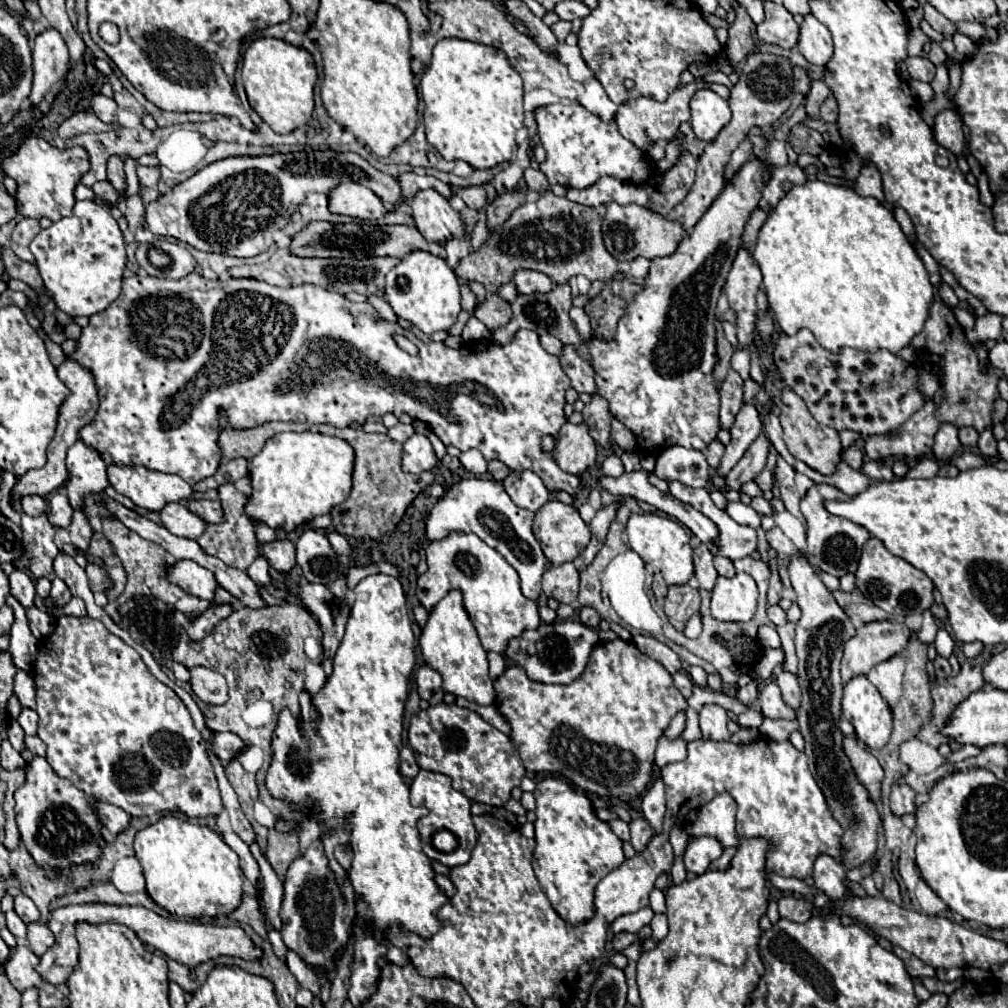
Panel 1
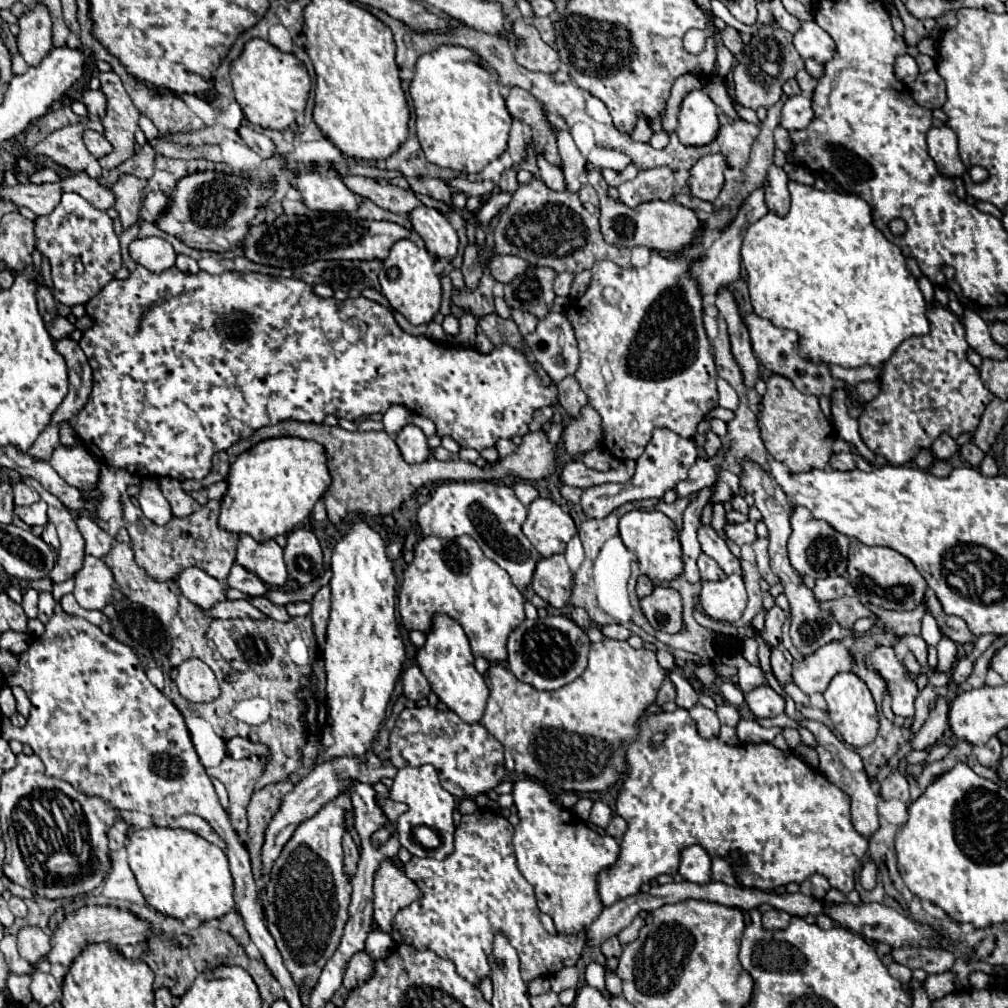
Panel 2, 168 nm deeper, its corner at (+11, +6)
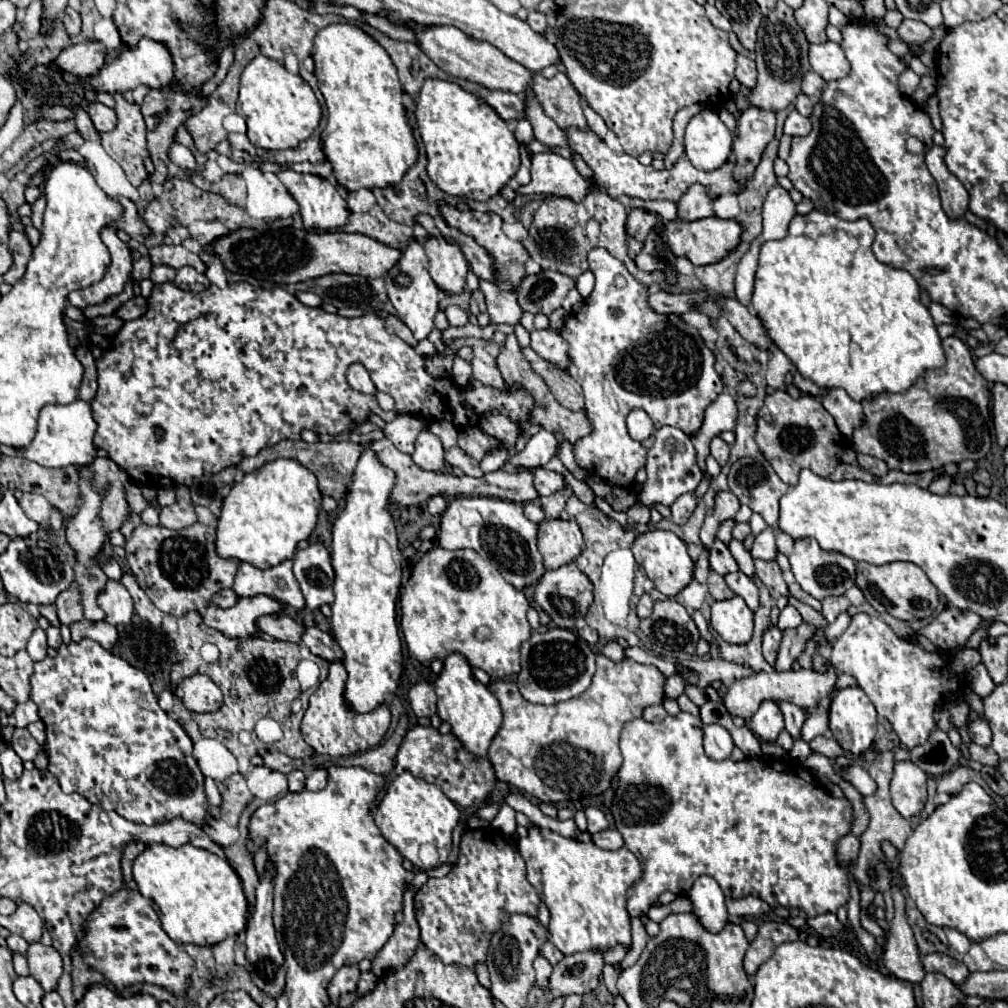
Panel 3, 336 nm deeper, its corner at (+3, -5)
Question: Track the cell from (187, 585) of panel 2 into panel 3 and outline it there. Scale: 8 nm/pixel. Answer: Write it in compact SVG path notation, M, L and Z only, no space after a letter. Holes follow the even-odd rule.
M250 596L240 598L232 608L218 608L216 604L208 604L202 620L206 626L220 630L230 638L248 638L256 628L256 618L264 614L278 614L280 602L268 596Z

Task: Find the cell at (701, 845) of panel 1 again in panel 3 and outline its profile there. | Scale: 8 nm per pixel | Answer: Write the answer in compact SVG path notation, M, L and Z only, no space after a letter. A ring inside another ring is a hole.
M706 874L698 876L688 892L688 898L694 904L692 912L696 916L700 916L702 924L710 932L718 932L724 928L724 924L728 922L724 894L712 876L706 876Z

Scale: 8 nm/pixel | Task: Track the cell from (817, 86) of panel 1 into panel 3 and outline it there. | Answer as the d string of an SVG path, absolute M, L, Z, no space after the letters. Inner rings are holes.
M808 72L802 80L802 92L806 96L820 96L822 94L822 86L824 86L824 80L816 74L816 72Z

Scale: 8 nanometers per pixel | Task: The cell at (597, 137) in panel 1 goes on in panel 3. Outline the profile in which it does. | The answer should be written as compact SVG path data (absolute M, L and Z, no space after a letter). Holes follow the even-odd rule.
M494 90L490 96L484 98L506 122L512 120L522 120L526 118L526 106L522 104L522 100L512 94L512 92L504 92L504 90Z

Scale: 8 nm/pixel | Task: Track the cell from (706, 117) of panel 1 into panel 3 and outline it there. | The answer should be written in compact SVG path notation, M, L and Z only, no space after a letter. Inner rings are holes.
M704 108L696 116L692 116L692 120L686 126L686 156L696 168L702 168L702 170L718 168L718 164L724 164L728 160L730 150L732 150L730 130L724 126L724 122L718 118L714 110Z

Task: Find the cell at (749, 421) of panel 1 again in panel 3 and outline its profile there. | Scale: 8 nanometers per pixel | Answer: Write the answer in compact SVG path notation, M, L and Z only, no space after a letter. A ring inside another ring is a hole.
M694 492L682 494L682 496L670 506L670 510L672 510L672 522L676 522L676 524L686 524L688 518L692 516L696 504L698 504L698 498L696 498Z

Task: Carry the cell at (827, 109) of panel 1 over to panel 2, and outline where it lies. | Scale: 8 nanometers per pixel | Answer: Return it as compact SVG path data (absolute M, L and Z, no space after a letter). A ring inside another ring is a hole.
M796 95L796 97L790 97L784 107L782 107L782 121L780 125L788 131L792 129L804 129L814 117L814 111L812 111L812 101L804 95Z

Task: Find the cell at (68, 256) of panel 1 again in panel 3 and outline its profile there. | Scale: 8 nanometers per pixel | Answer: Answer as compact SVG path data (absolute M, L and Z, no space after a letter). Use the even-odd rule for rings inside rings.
M104 228L100 232L100 236L102 236L102 242L108 246L112 260L110 260L108 272L104 274L104 278L100 282L92 284L92 288L84 288L84 290L72 292L68 296L70 304L80 310L94 306L94 304L102 304L110 296L120 294L124 290L124 284L130 280L132 258L130 258L128 246L116 236L116 230L112 230L112 228Z

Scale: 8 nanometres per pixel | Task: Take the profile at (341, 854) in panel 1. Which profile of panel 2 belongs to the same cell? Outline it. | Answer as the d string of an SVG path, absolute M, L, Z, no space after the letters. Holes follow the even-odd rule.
M340 793L322 805L314 817L296 827L270 871L266 901L262 901L266 923L284 965L300 991L312 991L316 987L326 961L340 945L348 921L352 885L350 877L344 873L342 833L344 813L350 809L352 803L346 793Z

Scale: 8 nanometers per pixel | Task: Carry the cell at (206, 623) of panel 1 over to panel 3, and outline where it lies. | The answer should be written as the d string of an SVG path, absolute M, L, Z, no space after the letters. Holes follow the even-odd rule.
M262 616L256 620L258 630L264 634L276 638L276 640L286 640L286 642L296 642L300 644L300 634L302 634L302 624L288 616Z

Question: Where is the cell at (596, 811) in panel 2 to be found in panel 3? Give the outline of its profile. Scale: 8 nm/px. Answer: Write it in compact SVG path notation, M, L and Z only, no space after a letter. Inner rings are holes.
M586 808L584 812L586 812L586 818L588 818L588 830L592 834L598 834L598 832L602 832L602 830L606 830L610 826L602 810L598 810L598 808Z

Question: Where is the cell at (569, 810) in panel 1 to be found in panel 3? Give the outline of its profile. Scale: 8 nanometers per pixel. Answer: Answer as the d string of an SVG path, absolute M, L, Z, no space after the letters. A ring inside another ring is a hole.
M532 824L528 836L518 840L518 850L526 862L528 882L538 890L538 896L550 910L548 936L550 942L564 954L584 952L584 950L608 950L618 942L630 944L630 916L626 912L626 892L642 876L638 858L626 850L602 850L594 842L580 842L574 838L564 838L550 828L540 828Z

